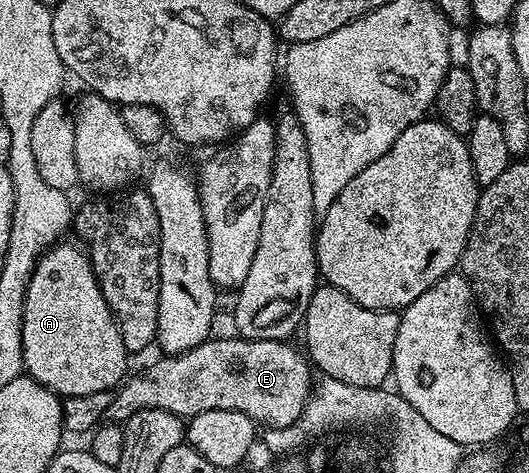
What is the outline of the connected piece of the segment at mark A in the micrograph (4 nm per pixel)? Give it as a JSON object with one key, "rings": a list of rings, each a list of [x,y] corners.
{"rings":[[[62,244],[51,245],[38,258],[26,288],[22,312],[22,367],[25,376],[62,399],[110,393],[122,385],[128,373],[124,339],[101,293],[90,258],[77,244]]]}

